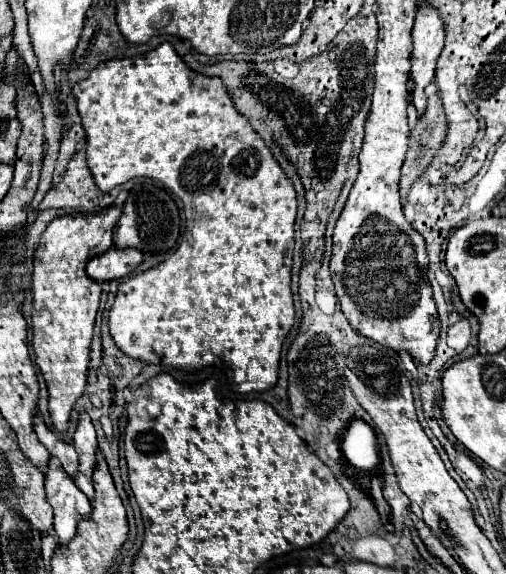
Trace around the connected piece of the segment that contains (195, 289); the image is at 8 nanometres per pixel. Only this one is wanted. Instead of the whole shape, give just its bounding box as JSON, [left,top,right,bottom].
[74,41,296,393]

